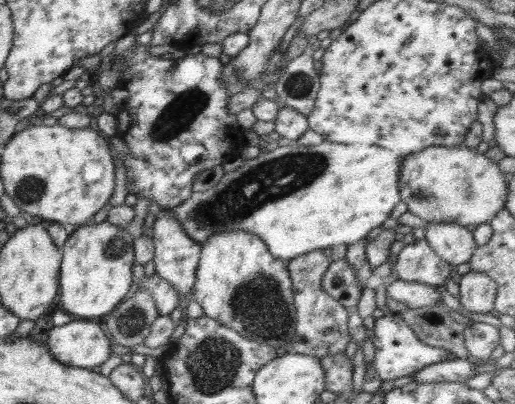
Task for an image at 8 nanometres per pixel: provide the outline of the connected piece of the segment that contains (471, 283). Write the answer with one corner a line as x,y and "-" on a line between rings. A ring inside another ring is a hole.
471,270
457,279
460,304
466,312
495,314
497,285
486,273

